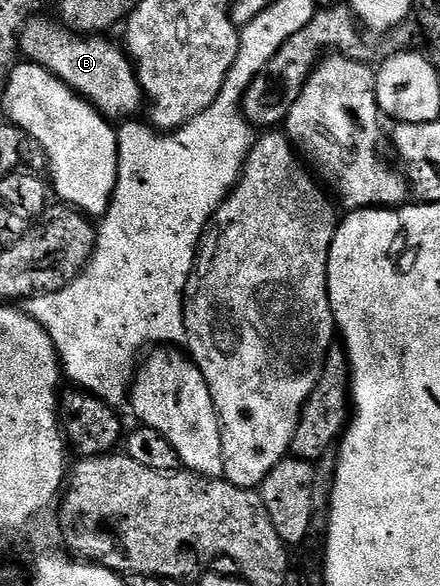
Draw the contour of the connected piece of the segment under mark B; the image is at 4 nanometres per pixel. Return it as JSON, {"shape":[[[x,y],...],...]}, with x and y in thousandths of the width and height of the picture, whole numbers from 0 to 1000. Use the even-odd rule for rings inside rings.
{"shape":[[[61,29],[59,43],[52,44],[45,60],[45,85],[66,104],[82,106],[109,123],[118,123],[134,133],[157,154],[168,155],[195,169],[225,195],[243,203],[286,205],[327,181],[323,147],[314,140],[314,128],[305,125],[305,108],[295,104],[284,84],[259,72],[248,72],[241,61],[189,61],[170,58],[166,51],[150,49],[139,36],[111,38],[105,31]]]}

